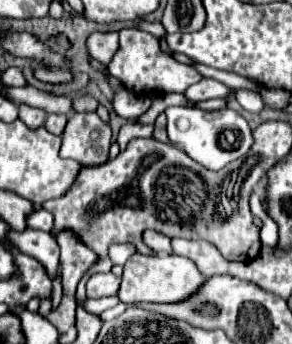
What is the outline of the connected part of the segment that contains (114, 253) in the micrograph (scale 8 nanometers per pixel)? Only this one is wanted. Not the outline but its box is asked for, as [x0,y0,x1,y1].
[109,244,135,266]

